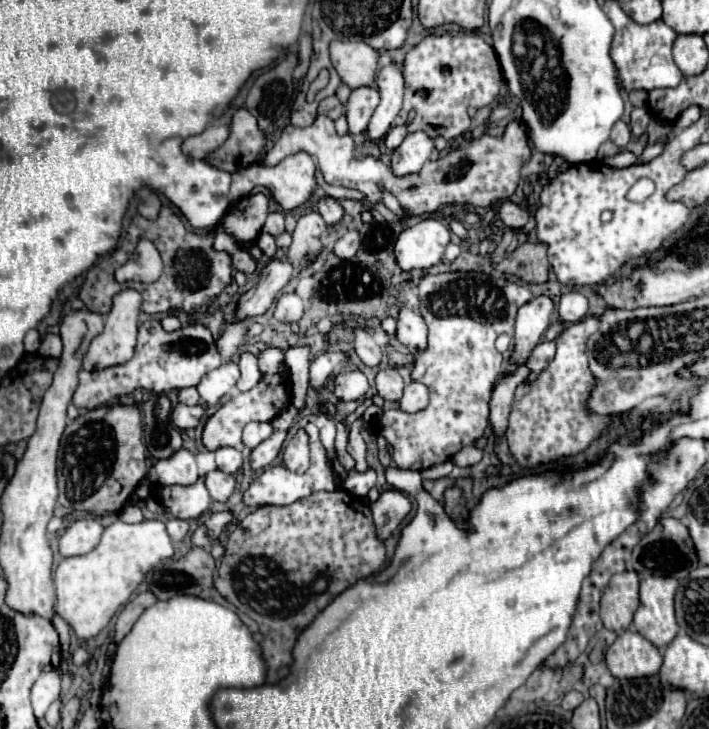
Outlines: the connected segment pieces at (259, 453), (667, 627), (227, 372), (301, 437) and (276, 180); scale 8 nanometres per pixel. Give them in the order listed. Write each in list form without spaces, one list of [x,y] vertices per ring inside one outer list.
[[[274,432],[268,440],[264,440],[260,446],[256,446],[250,454],[250,466],[254,470],[264,470],[266,466],[270,466],[278,456],[284,438],[286,438],[284,432]]]
[[[648,576],[640,582],[640,606],[634,614],[636,630],[658,650],[664,650],[676,636],[674,592],[678,580],[666,576]]]
[[[236,362],[222,364],[218,370],[212,370],[210,374],[206,374],[206,378],[202,378],[202,382],[198,384],[200,398],[208,406],[218,404],[220,398],[226,396],[236,386],[238,378],[240,378],[240,372],[238,372],[238,364]]]
[[[300,428],[296,432],[296,436],[288,442],[288,446],[284,448],[284,456],[282,462],[290,472],[296,474],[304,474],[310,466],[310,448],[308,448],[308,434]]]
[[[298,152],[298,154],[292,154],[292,156],[284,158],[280,164],[276,164],[272,168],[254,164],[254,166],[248,166],[246,170],[238,170],[238,174],[232,174],[232,186],[230,186],[230,194],[228,194],[230,202],[250,194],[250,190],[254,186],[266,186],[284,210],[294,210],[294,208],[302,206],[318,186],[316,184],[316,162],[310,154]]]

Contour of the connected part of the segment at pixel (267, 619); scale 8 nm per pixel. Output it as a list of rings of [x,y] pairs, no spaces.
[[[346,490],[312,492],[290,506],[258,508],[230,536],[224,578],[214,580],[216,590],[260,624],[268,684],[276,684],[278,670],[292,664],[296,638],[316,614],[358,580],[378,574],[386,562],[384,542],[376,538],[370,506]]]

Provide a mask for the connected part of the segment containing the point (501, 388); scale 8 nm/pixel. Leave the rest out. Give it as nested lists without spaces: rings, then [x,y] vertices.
[[[526,366],[518,368],[514,374],[502,378],[494,392],[492,392],[492,400],[490,400],[490,424],[492,424],[492,432],[494,436],[504,436],[506,428],[508,428],[508,414],[510,414],[510,406],[512,406],[512,398],[514,398],[514,390],[520,382],[524,382],[528,378],[530,370]]]

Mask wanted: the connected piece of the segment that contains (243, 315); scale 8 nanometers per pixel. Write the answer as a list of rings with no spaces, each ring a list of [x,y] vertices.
[[[270,260],[270,264],[262,270],[260,282],[240,296],[236,310],[228,322],[240,322],[264,314],[276,300],[276,294],[288,284],[292,276],[294,276],[294,268],[290,266],[290,262]]]

